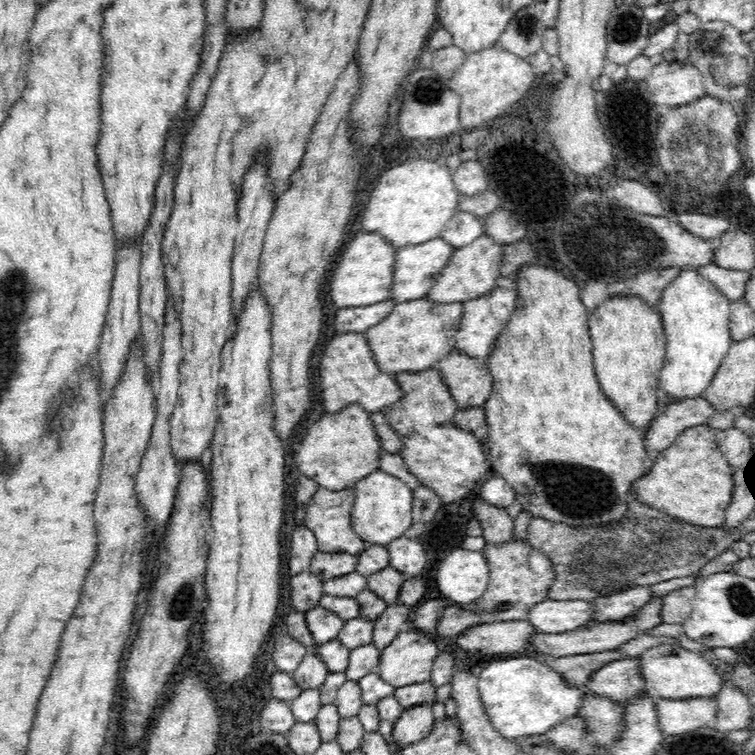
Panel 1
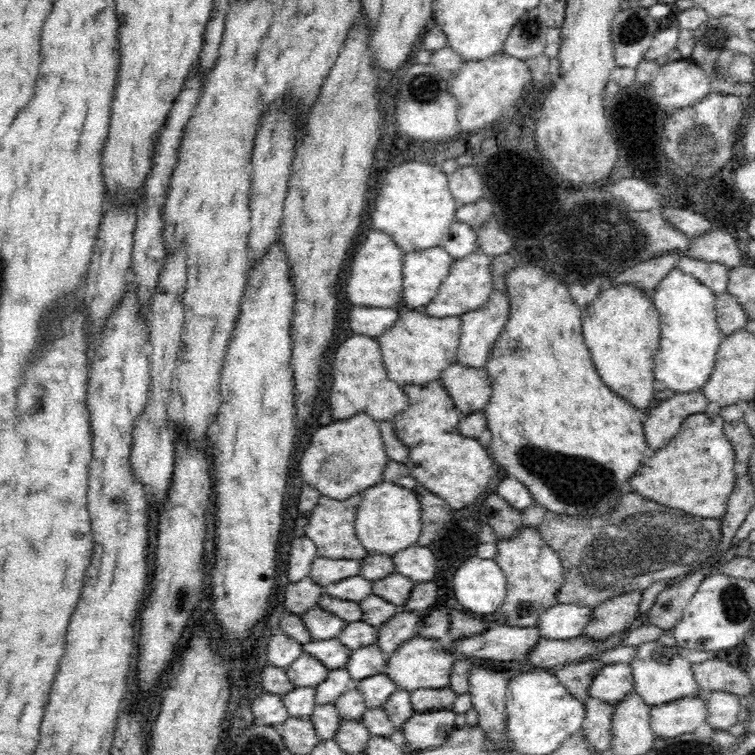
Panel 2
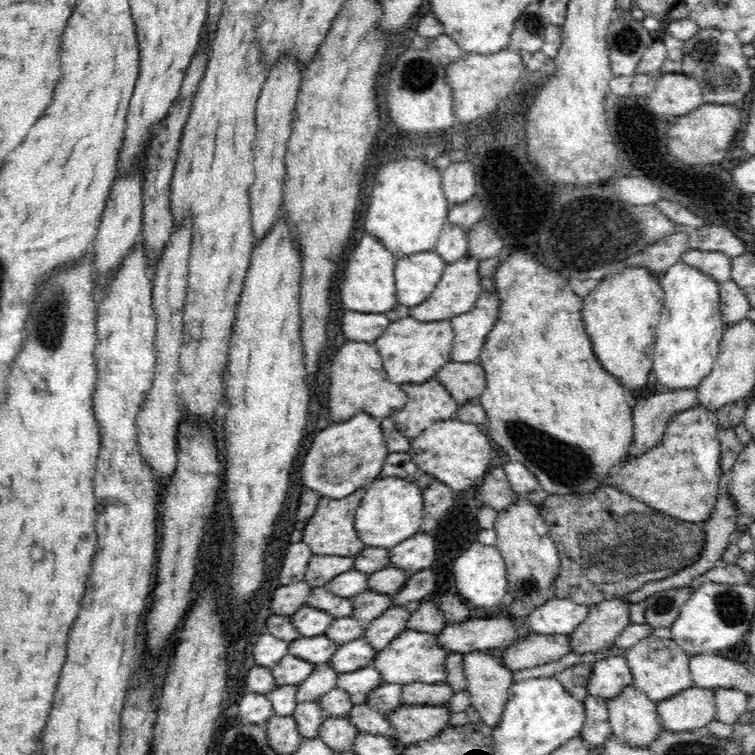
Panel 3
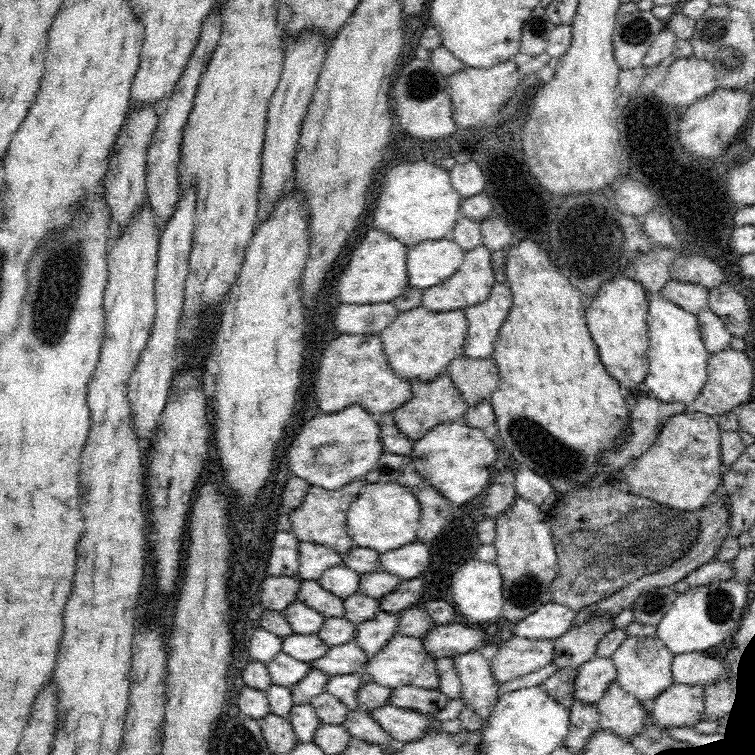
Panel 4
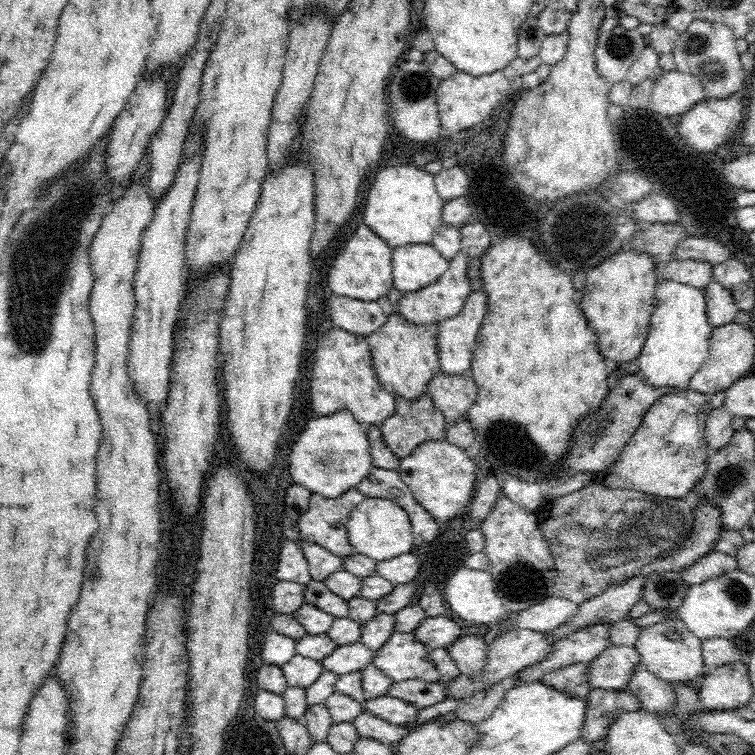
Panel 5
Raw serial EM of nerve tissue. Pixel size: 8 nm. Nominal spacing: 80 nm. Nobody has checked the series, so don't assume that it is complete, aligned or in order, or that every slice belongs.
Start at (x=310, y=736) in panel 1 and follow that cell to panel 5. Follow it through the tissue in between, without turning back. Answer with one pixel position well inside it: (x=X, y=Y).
(x=294, y=733)

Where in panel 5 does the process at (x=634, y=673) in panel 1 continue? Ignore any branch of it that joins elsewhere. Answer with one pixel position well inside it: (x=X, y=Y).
(x=609, y=672)

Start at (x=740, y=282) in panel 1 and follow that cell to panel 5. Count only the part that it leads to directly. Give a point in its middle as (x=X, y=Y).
(x=693, y=273)

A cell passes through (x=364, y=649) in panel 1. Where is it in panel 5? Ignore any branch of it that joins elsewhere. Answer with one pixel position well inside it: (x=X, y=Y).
(x=347, y=658)

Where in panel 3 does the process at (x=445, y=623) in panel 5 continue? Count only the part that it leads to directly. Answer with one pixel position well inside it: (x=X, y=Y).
(x=478, y=634)

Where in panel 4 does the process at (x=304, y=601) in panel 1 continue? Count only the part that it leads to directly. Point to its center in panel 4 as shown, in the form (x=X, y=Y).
(x=277, y=593)

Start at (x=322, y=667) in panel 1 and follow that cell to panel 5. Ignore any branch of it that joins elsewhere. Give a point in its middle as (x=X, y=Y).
(x=300, y=672)

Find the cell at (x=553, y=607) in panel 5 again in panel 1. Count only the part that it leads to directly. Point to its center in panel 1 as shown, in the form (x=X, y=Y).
(x=553, y=617)

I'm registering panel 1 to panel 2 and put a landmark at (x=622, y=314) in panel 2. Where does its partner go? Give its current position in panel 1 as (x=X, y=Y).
(x=630, y=317)

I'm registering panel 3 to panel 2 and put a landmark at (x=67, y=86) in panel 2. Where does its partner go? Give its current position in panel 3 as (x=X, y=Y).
(x=84, y=94)

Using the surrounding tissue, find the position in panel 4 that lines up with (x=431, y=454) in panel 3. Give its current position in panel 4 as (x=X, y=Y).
(x=436, y=460)

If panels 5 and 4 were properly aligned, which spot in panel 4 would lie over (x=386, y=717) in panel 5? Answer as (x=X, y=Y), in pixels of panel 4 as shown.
(x=374, y=722)

